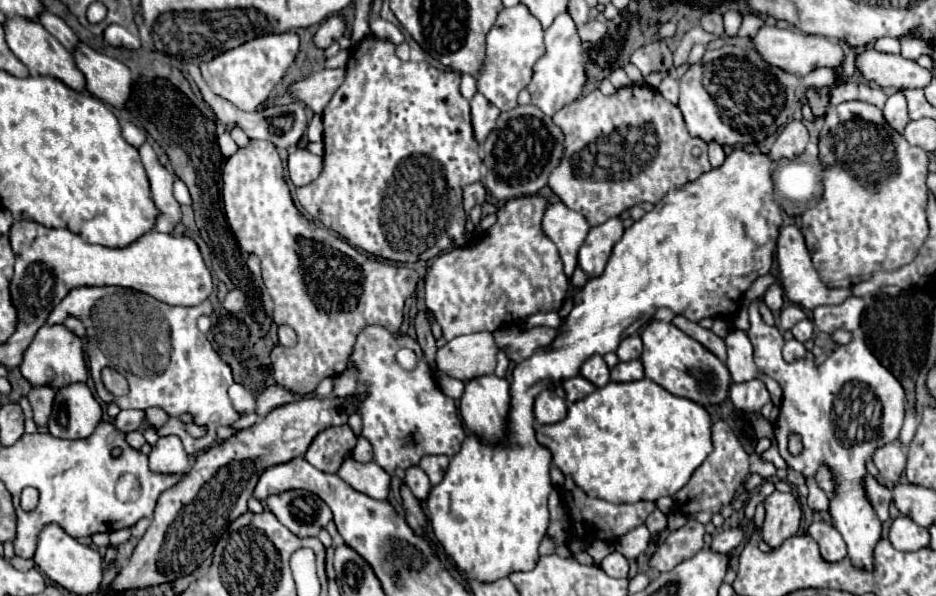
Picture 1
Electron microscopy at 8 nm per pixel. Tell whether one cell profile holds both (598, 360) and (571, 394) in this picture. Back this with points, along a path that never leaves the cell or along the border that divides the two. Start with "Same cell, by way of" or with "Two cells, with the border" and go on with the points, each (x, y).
Two cells, with the border (580, 374), (582, 375), (582, 377), (588, 379), (590, 383), (593, 383), (597, 388)

